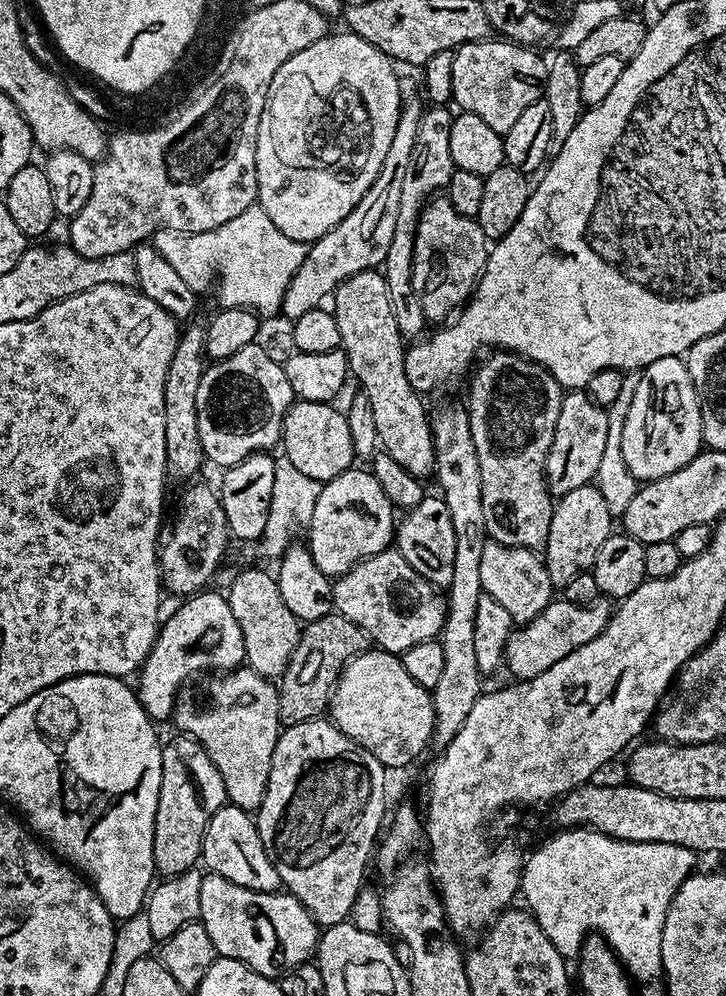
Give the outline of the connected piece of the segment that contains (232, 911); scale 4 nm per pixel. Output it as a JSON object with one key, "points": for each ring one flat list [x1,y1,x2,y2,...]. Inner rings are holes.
{"points":[[208,872,202,878,199,921,206,926,206,934,210,934,217,957,242,962,263,976,279,977,285,970,303,965,307,961,304,959,317,951,316,921,298,898,284,890,255,892]]}

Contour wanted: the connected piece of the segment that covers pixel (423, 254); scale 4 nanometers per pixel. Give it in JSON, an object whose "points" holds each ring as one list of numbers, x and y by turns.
{"points":[[437,194,425,204,418,218,412,259,412,285,418,302,422,302,425,321,444,322,459,313,480,281,489,251,490,241,480,223,458,214,447,195]]}

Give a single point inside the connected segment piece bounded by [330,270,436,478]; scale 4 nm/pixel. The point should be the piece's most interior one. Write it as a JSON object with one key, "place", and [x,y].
{"place":[369,336]}

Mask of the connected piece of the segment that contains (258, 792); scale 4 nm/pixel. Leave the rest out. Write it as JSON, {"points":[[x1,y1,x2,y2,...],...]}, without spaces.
{"points":[[239,666,237,668,225,671,223,674,212,674,200,684,200,688,192,689,189,686,181,687,180,691,176,694,174,701,174,721,180,727,179,731,183,735,190,736,192,739,204,747,206,754,210,758,210,762,214,762,214,766,218,770,218,774,222,774,222,782,226,786,226,794,228,795,227,803,238,806,242,811,252,814,256,809,260,807,262,798,266,794,266,782,270,778,270,762,274,758,274,746,278,742,282,731,282,725,280,722,280,693,277,685,273,683,267,676,259,676,254,669,247,666]]}

